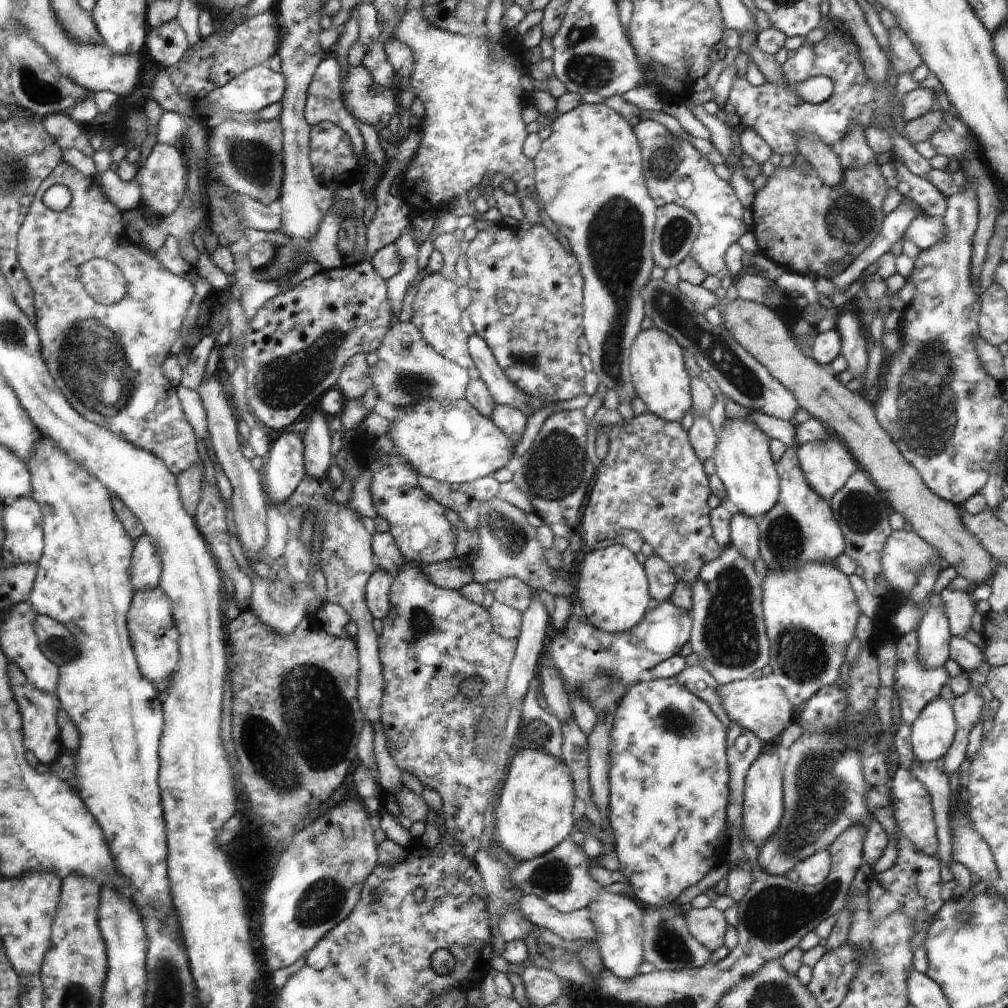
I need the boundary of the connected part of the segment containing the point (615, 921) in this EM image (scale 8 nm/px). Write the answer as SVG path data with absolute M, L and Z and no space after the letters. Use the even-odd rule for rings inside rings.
M602 888L602 892L586 906L590 908L590 920L594 926L596 936L595 946L598 948L600 960L605 968L626 982L634 980L640 973L640 966L644 962L644 944L642 944L642 914L643 906L637 904L627 895L608 892Z

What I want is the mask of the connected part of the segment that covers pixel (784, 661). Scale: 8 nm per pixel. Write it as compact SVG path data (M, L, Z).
M809 562L800 568L768 572L764 582L764 619L772 640L772 674L788 690L793 706L810 701L824 686L836 684L848 644L856 638L861 615L845 572L828 562Z

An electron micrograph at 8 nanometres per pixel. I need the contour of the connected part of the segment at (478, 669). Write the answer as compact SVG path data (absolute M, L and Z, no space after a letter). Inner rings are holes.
M406 563L403 568L398 572L397 577L393 578L393 584L389 594L390 610L388 614L382 618L382 624L384 628L382 634L379 635L379 656L383 667L383 676L385 679L384 693L382 698L382 705L380 706L380 720L382 727L384 728L384 735L387 742L390 742L391 746L388 746L388 752L400 771L416 776L422 785L430 790L438 792L442 802L442 820L446 826L446 831L456 840L456 844L460 846L460 850L463 850L466 858L472 859L472 856L476 854L478 846L480 846L480 836L484 833L484 810L490 802L490 796L492 796L492 790L494 786L500 786L500 774L497 769L499 765L499 749L500 742L502 740L502 734L505 731L507 716L495 716L493 709L499 706L498 696L504 689L504 684L507 682L507 675L510 673L511 662L514 660L514 642L503 638L498 632L494 630L491 624L491 619L488 618L488 611L478 604L472 604L470 600L463 598L458 591L452 589L441 589L435 586L430 579L422 572L422 567L416 563ZM472 676L480 676L486 682L485 693L486 696L476 698L476 700L470 700L462 695L462 685L465 681ZM487 732L491 735L491 744L487 746L480 746L479 741L481 737L486 737Z

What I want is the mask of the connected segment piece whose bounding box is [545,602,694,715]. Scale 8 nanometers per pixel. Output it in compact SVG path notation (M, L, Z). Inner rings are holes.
M670 602L648 610L639 626L620 633L600 630L598 626L592 626L585 615L573 614L564 630L551 631L545 644L545 656L560 674L564 692L570 699L572 694L582 696L596 712L602 711L607 715L639 684L645 672L679 655L684 644L691 641L693 628L694 616L691 612Z

